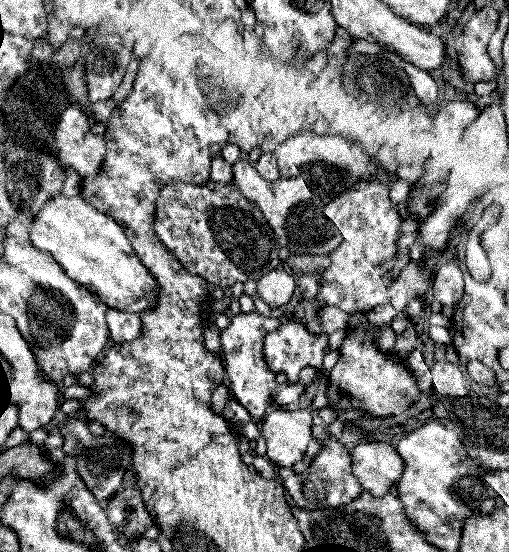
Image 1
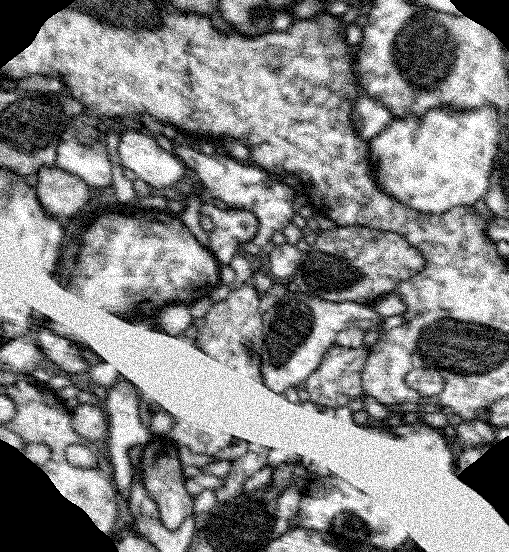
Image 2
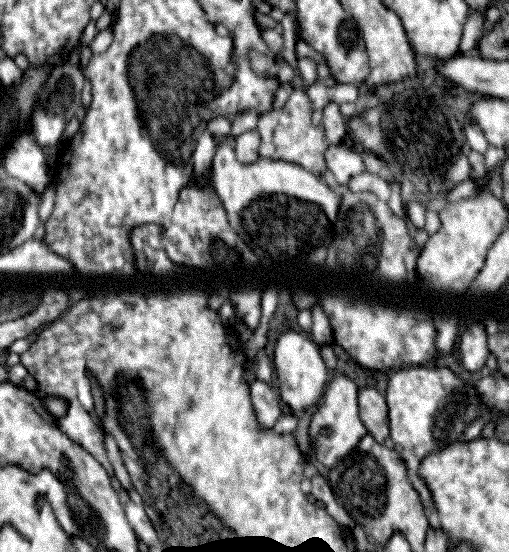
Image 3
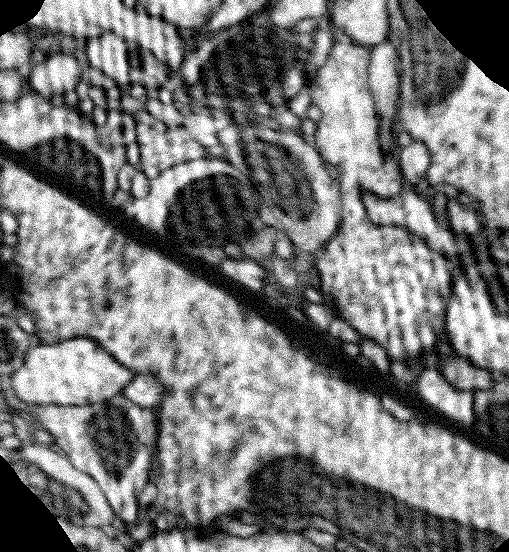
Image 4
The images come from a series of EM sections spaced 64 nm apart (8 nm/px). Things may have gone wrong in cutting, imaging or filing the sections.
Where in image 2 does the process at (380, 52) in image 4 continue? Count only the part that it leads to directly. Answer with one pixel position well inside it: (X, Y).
(125, 431)

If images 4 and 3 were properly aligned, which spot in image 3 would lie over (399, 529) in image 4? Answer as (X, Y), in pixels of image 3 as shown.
(197, 536)

